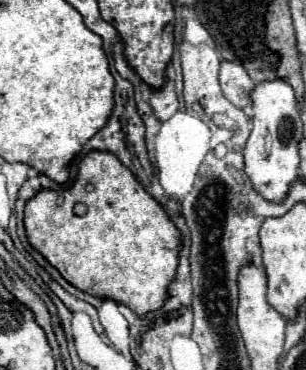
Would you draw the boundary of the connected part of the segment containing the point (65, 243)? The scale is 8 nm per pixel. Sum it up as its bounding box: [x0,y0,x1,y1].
[25,153,183,317]

